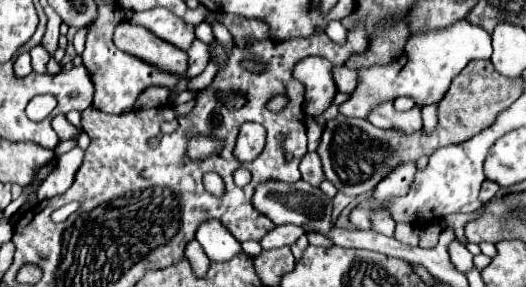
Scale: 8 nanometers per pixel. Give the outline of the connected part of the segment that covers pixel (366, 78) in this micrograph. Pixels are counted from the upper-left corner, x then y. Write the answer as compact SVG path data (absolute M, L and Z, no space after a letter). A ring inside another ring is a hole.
M461 20L447 30L413 36L409 38L403 54L397 60L383 66L373 66L369 70L359 70L359 88L347 102L339 106L339 112L351 118L367 118L373 106L385 100L395 100L397 96L413 98L417 106L437 104L449 90L451 80L471 60L489 60L491 54L491 34L467 20Z

